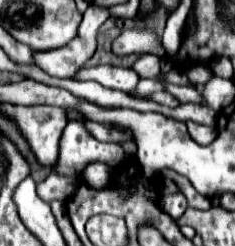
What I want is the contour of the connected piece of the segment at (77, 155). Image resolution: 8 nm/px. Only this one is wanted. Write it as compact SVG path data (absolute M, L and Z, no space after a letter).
M77 118L71 120L61 136L61 144L59 144L59 162L57 162L57 170L59 174L65 176L79 176L85 166L89 162L105 162L111 168L121 162L123 158L123 148L117 144L105 144L95 140L87 128L85 128L85 120Z

